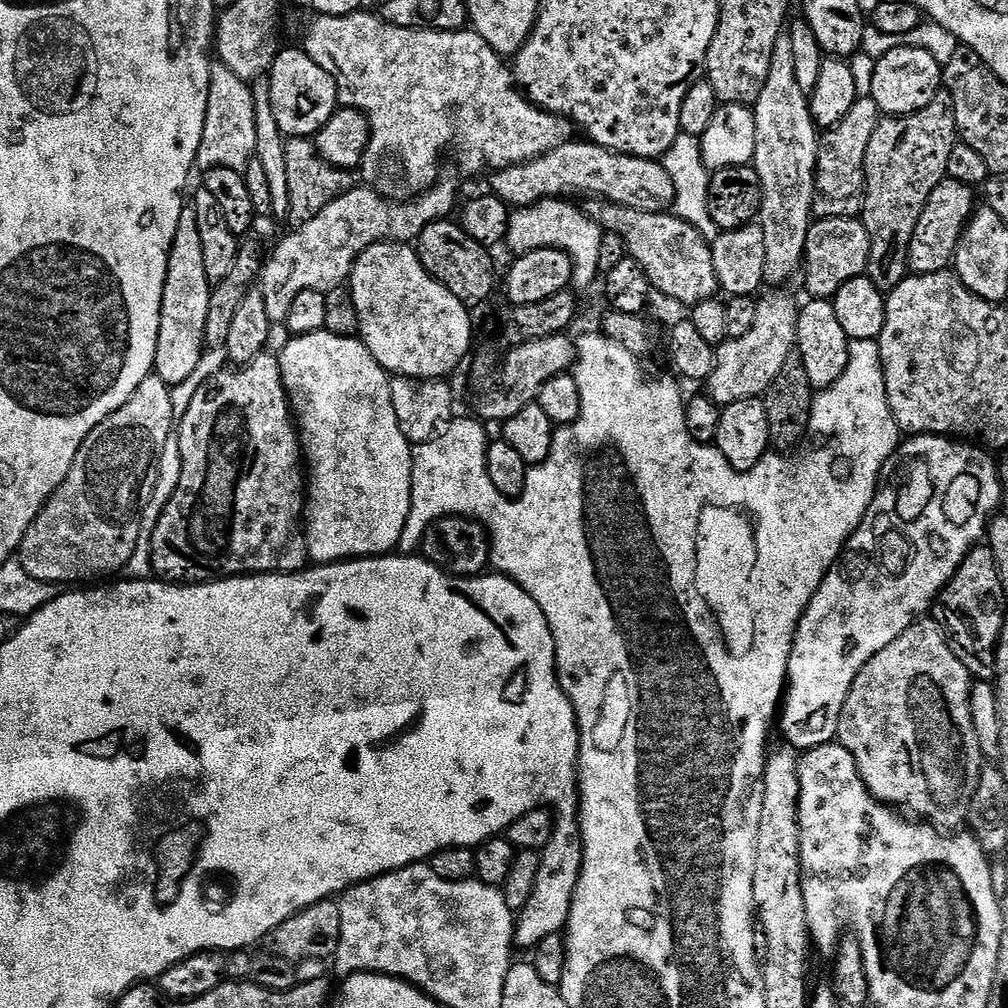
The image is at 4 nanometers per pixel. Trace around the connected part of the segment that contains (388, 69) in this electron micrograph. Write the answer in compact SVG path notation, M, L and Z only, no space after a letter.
M368 10L352 12L349 16L322 16L317 15L316 20L308 28L308 33L304 36L302 47L322 70L326 70L336 79L336 94L339 103L346 108L357 108L359 112L364 112L370 126L370 142L364 151L364 157L358 169L365 185L372 188L380 196L385 196L387 200L410 200L418 198L435 185L442 175L440 169L440 155L453 144L456 147L456 156L460 159L460 168L464 172L480 172L484 167L488 170L499 170L511 168L514 164L525 164L528 160L535 160L537 156L546 154L550 150L558 150L558 146L573 143L574 125L571 120L564 119L563 116L555 116L553 112L546 112L536 107L519 88L512 74L512 69L506 63L505 57L498 55L474 30L461 30L459 32L431 32L421 28L399 28L390 26L380 19L379 15L368 13Z

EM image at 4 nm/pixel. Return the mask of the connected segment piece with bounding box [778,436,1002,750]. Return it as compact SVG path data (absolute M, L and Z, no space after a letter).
M913 436L905 439L893 456L885 462L884 468L880 472L880 483L876 490L876 497L870 502L864 515L864 521L856 527L855 534L848 539L844 551L840 553L840 559L832 565L826 574L822 586L818 586L814 598L808 603L808 609L802 614L799 626L796 627L796 637L788 659L786 691L782 697L782 707L778 712L778 724L780 720L780 728L784 731L785 738L788 739L785 741L791 747L797 750L807 750L833 743L837 739L836 731L842 714L842 706L846 706L850 686L854 682L854 678L858 678L862 666L866 666L866 662L870 662L870 658L874 658L874 654L878 654L878 650L890 646L890 642L894 642L894 638L898 638L911 624L915 624L918 618L923 617L927 613L924 612L927 608L929 611L935 605L940 591L950 582L950 578L958 570L958 566L967 558L968 551L977 547L985 539L990 517L997 511L995 508L999 506L1000 499L1002 499L1000 470L997 461L993 457L991 460L987 455L991 456L983 447L972 442L961 442L959 439L947 436Z

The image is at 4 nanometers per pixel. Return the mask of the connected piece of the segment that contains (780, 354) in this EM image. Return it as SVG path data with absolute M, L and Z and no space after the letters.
M772 290L769 296L757 299L758 318L754 318L754 330L742 334L742 338L725 340L716 349L714 374L706 381L706 395L715 404L725 405L763 397L764 391L774 382L778 370L790 358L796 346L796 327L798 326L798 300L787 296L784 290Z

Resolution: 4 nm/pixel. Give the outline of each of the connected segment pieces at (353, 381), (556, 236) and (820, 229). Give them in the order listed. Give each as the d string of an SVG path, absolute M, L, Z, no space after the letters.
M319 331L304 335L293 335L288 345L278 352L282 382L288 392L288 399L294 417L294 423L300 437L303 459L306 461L306 503L304 506L304 537L308 547L308 559L313 565L335 564L345 560L359 560L369 556L389 555L399 545L402 530L406 530L406 518L410 518L410 498L412 497L412 449L390 402L392 380L384 367L370 354L363 340L350 336L339 336Z
M553 198L551 200L539 200L537 204L531 204L528 208L517 208L512 212L508 223L507 247L513 248L513 253L529 252L539 248L557 248L565 252L572 259L572 279L577 289L588 288L601 275L600 255L602 254L602 238L604 232L594 223L588 215L575 203L564 198Z
M851 215L835 216L825 220L816 220L806 234L806 250L804 251L804 288L809 297L826 300L836 295L850 278L865 275L870 258L870 234L866 234L863 219Z

